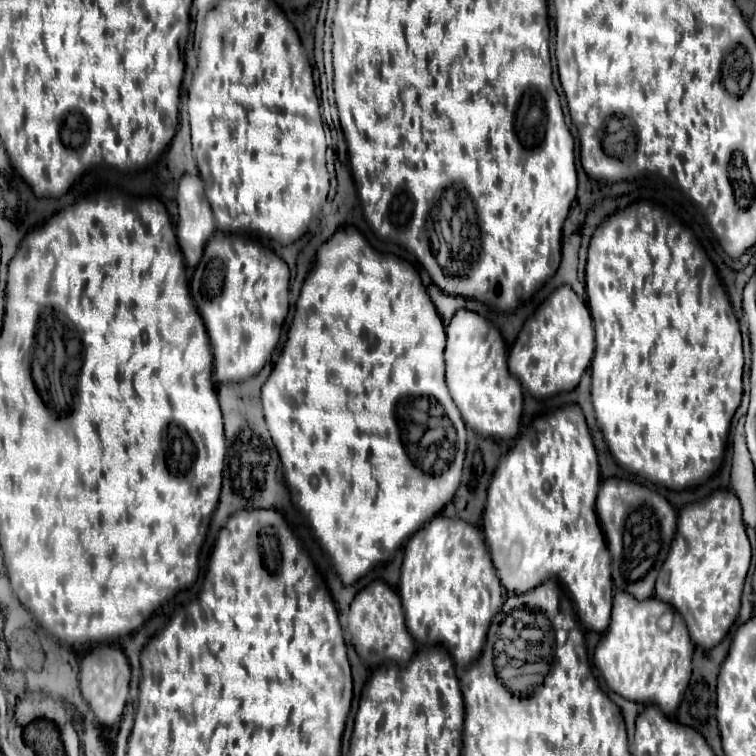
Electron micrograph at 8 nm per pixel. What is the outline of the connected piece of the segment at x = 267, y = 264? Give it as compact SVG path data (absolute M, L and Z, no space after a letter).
M218 233L206 245L190 293L210 337L216 381L240 383L266 365L288 313L288 279L288 265L246 235Z

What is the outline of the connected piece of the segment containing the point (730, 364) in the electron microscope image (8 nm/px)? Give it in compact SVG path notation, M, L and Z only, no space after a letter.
M646 201L634 203L624 211L610 215L594 233L588 249L588 265L586 265L586 293L588 293L588 309L594 321L596 331L596 351L592 359L592 405L596 413L596 423L608 443L608 449L614 461L632 471L634 475L652 481L656 485L664 485L670 491L684 491L708 481L722 465L730 421L740 405L743 394L744 353L742 335L738 327L738 319L734 317L732 305L726 297L724 285L716 275L716 269L704 249L694 239L694 233L684 227L680 221L670 221L666 213Z

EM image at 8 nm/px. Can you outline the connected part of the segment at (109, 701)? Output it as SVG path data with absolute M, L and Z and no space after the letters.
M98 645L92 649L80 665L80 689L82 697L94 711L94 717L104 727L114 727L124 711L128 699L128 683L130 683L130 665L124 653L112 645Z

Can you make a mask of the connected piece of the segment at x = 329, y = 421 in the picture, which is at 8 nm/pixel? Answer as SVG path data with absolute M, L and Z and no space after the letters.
M350 227L350 231L346 229L338 229L336 235L324 243L316 255L316 265L310 271L304 291L298 299L296 305L296 317L294 317L294 325L290 327L288 333L288 341L284 345L284 351L280 355L280 359L276 361L272 375L268 377L268 381L262 387L262 405L264 405L264 419L266 419L266 427L268 433L272 437L272 443L280 455L280 463L286 469L286 485L290 489L290 497L292 501L304 511L304 515L308 517L314 535L320 543L320 547L330 555L332 565L340 577L340 581L344 585L352 585L356 583L360 577L364 577L372 567L376 567L378 563L386 563L404 543L404 539L408 541L418 529L422 529L422 525L426 521L430 521L432 517L436 517L444 505L448 501L452 501L458 483L460 483L460 473L462 473L462 451L458 451L456 459L450 463L450 467L440 473L440 475L430 475L424 473L422 469L414 467L410 463L410 459L406 457L406 449L402 445L402 439L398 437L398 423L394 421L394 409L398 405L400 399L406 397L434 397L446 411L448 419L454 423L456 431L458 431L458 439L466 441L466 425L458 413L458 407L454 405L448 387L446 387L446 379L444 379L444 347L446 347L446 333L444 333L444 321L438 315L438 311L434 309L418 271L410 265L404 263L394 256L382 256L378 251L374 251L366 239L362 237L362 233L354 227Z

